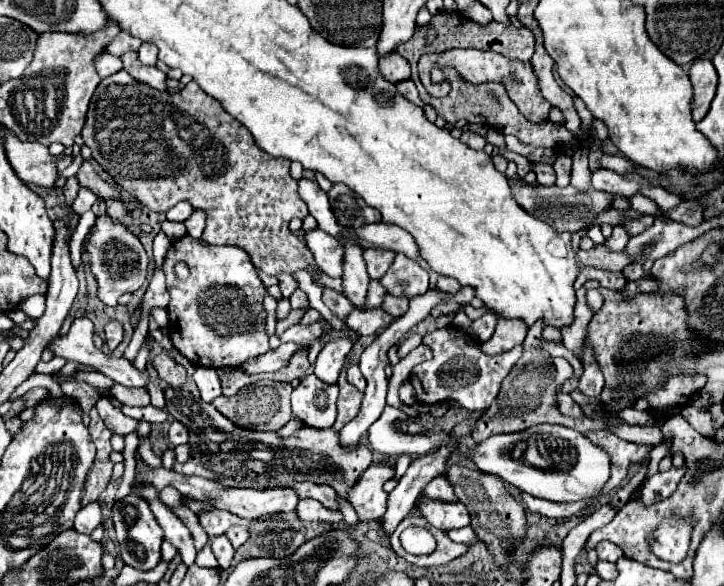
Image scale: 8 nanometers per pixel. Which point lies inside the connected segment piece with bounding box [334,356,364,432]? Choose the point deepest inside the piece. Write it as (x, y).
(349, 397)

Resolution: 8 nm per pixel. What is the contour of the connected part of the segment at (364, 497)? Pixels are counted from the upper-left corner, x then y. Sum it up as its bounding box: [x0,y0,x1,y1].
[348,460,396,520]

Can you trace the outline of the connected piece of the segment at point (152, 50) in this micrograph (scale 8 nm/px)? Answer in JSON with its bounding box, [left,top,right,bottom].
[138,42,158,66]

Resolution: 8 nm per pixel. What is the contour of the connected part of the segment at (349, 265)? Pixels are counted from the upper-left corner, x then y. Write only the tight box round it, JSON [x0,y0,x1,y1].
[342,240,368,310]

